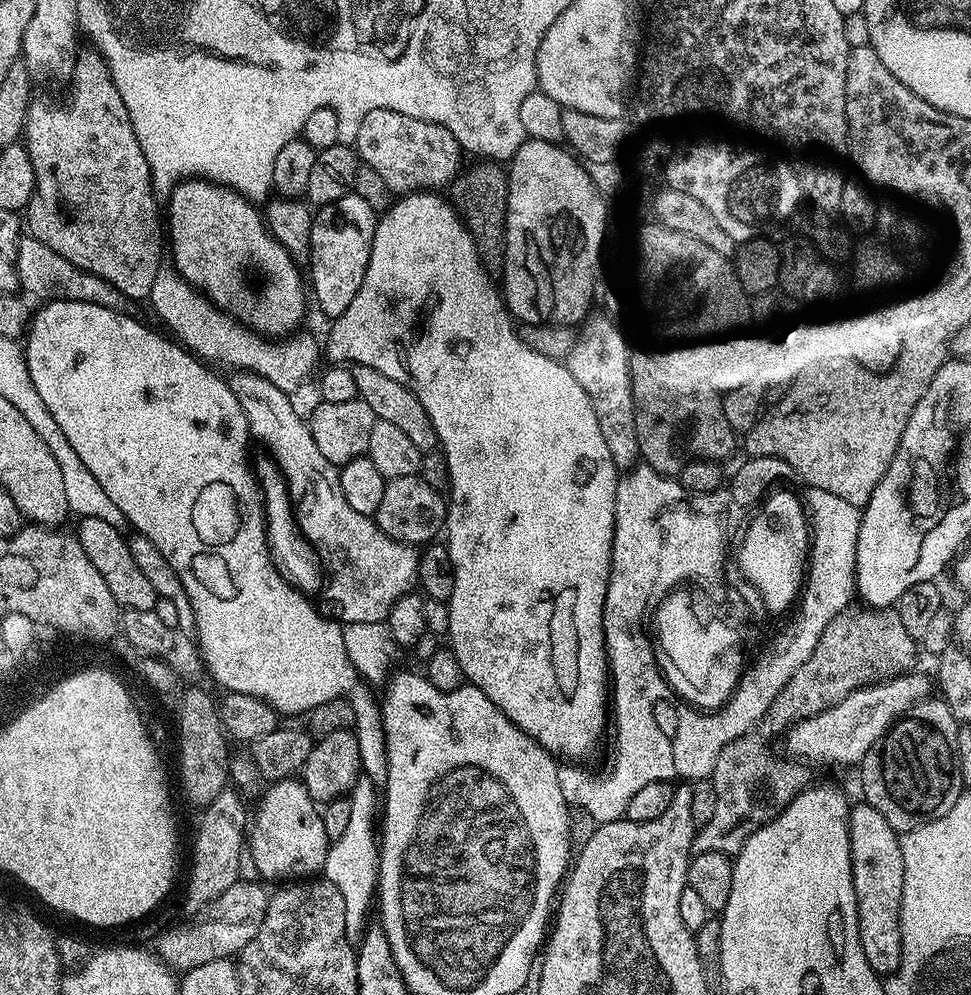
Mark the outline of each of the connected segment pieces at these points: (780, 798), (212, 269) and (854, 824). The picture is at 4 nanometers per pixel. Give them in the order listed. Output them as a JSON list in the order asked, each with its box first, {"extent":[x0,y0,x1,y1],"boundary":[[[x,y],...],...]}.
[{"extent":[694,739,809,852],"boundary":[[[752,739],[737,740],[734,746],[724,748],[718,758],[716,769],[710,777],[714,794],[718,794],[718,803],[714,809],[714,818],[699,825],[694,837],[696,852],[739,852],[751,832],[765,823],[770,814],[783,809],[809,783],[809,769],[803,763],[776,765],[774,761],[768,760],[767,754],[760,749],[759,742]]]},{"extent":[166,178,306,336],"boundary":[[[185,178],[172,189],[167,197],[168,208],[166,204],[166,240],[172,243],[172,264],[177,276],[192,285],[197,292],[203,294],[208,303],[219,308],[225,316],[241,323],[245,328],[253,333],[261,334],[260,332],[269,332],[272,336],[284,336],[287,332],[295,333],[301,327],[300,319],[304,316],[304,296],[306,300],[306,280],[300,277],[297,261],[293,260],[289,252],[285,250],[279,241],[272,237],[272,233],[268,230],[265,217],[262,215],[255,203],[247,200],[242,193],[236,192],[226,184],[213,184],[212,181],[203,178]]]},{"extent":[848,802,904,978],"boundary":[[[867,802],[853,803],[848,816],[848,829],[850,830],[850,854],[852,855],[852,877],[854,878],[854,890],[856,891],[856,909],[858,910],[858,938],[862,942],[862,954],[866,954],[866,962],[870,962],[870,966],[876,971],[877,976],[887,978],[900,968],[902,962],[902,930],[900,929],[900,911],[902,910],[902,894],[904,893],[904,863],[902,862],[902,846],[900,845],[900,836],[890,826],[890,822],[886,822],[886,818],[882,818],[882,814],[878,814],[878,810],[874,810],[874,806],[870,806]]]}]

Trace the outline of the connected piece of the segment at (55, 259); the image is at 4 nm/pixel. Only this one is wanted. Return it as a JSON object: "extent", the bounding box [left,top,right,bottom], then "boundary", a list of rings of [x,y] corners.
{"extent":[14,234,118,308],"boundary":[[[30,234],[21,235],[20,245],[14,257],[18,282],[23,291],[28,291],[36,302],[47,302],[50,300],[69,300],[70,302],[90,302],[101,304],[107,308],[116,308],[118,296],[113,289],[105,286],[96,277],[74,266],[74,262],[66,262],[62,254],[54,254],[50,246],[42,246]]]}

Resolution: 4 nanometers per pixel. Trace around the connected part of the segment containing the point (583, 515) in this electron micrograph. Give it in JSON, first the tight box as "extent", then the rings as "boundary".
{"extent":[328,190,618,757],"boundary":[[[413,190],[401,195],[397,199],[400,201],[390,205],[377,219],[366,278],[362,278],[364,316],[340,316],[331,321],[328,348],[336,359],[333,361],[374,366],[378,374],[386,374],[386,378],[392,378],[403,388],[408,388],[424,407],[439,451],[444,451],[442,464],[448,467],[448,484],[452,489],[446,492],[443,531],[446,536],[448,532],[446,547],[454,566],[454,594],[446,602],[449,610],[446,640],[462,666],[465,681],[471,687],[482,690],[494,708],[502,710],[502,714],[506,714],[506,718],[510,718],[518,730],[530,734],[530,738],[551,752],[553,757],[584,756],[595,746],[600,731],[606,728],[606,685],[610,673],[602,630],[602,606],[612,561],[618,469],[610,454],[610,446],[606,446],[606,438],[602,438],[602,426],[598,426],[592,399],[586,390],[582,390],[582,386],[578,386],[561,361],[546,358],[538,354],[538,350],[526,346],[504,302],[501,289],[484,267],[484,261],[476,251],[476,242],[459,211],[445,197],[444,201],[436,195],[440,194],[432,190]]]}

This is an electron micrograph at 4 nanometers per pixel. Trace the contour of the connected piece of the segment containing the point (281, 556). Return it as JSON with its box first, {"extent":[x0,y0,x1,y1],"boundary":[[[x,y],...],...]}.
{"extent":[252,454,326,596],"boundary":[[[261,454],[256,460],[253,459],[252,469],[261,490],[264,525],[267,530],[268,550],[272,563],[289,584],[305,595],[314,596],[319,589],[320,591],[323,589],[326,576],[316,548],[302,534],[297,524],[295,508],[289,496],[288,481],[281,474],[275,460],[267,454]]]}

